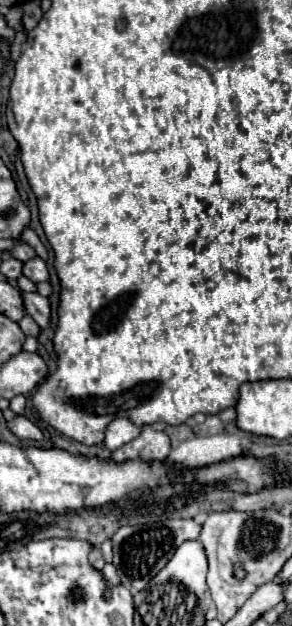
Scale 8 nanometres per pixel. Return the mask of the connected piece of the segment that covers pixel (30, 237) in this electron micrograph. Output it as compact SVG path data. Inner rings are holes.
M25 227L25 229L23 229L21 239L23 239L27 245L31 245L31 247L37 251L37 255L41 255L43 259L47 259L47 249L45 249L45 245L41 243L41 239L37 237L37 233L35 233L31 227Z

